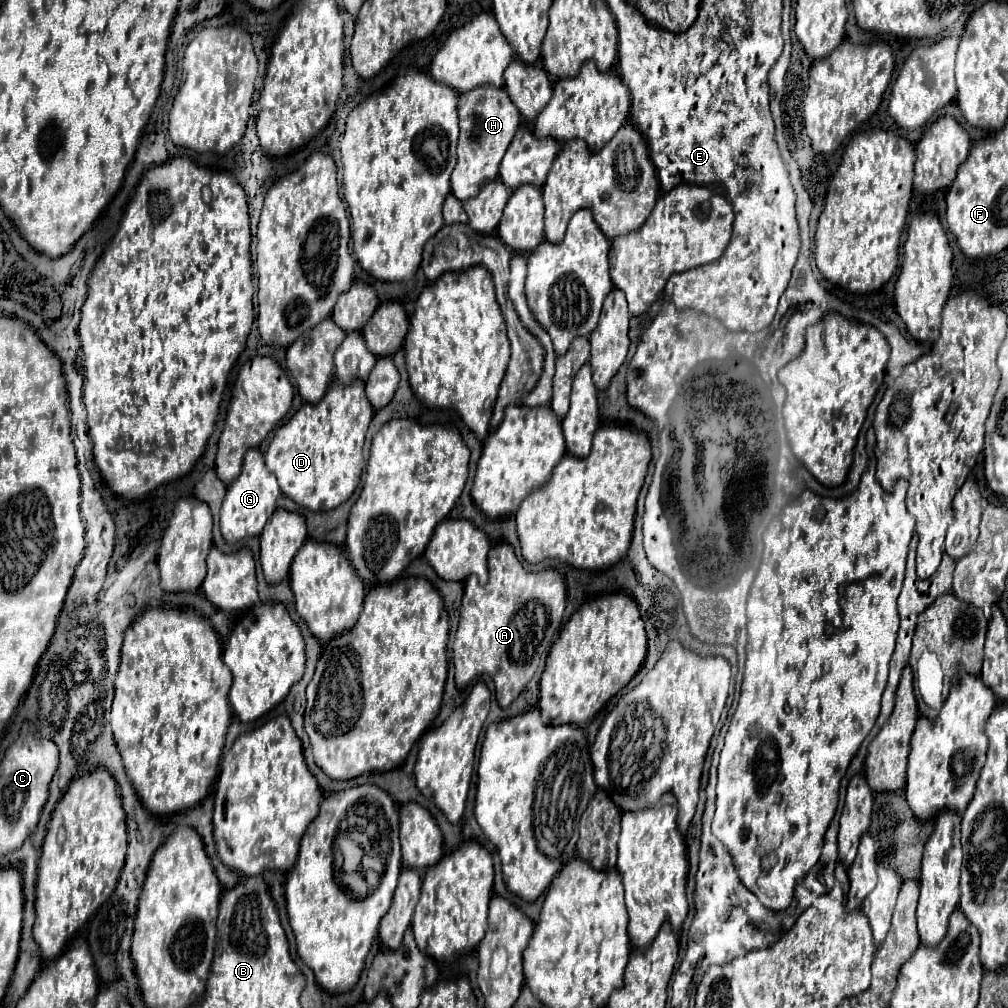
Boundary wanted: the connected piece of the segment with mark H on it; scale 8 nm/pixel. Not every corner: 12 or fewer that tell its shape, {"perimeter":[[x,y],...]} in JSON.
{"perimeter":[[504,86],[460,94],[452,194],[498,178],[520,126]]}

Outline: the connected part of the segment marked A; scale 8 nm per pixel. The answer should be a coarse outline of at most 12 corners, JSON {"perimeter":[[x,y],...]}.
{"perimeter":[[510,544],[464,582],[456,686],[490,674],[508,708],[562,626],[558,570]]}

